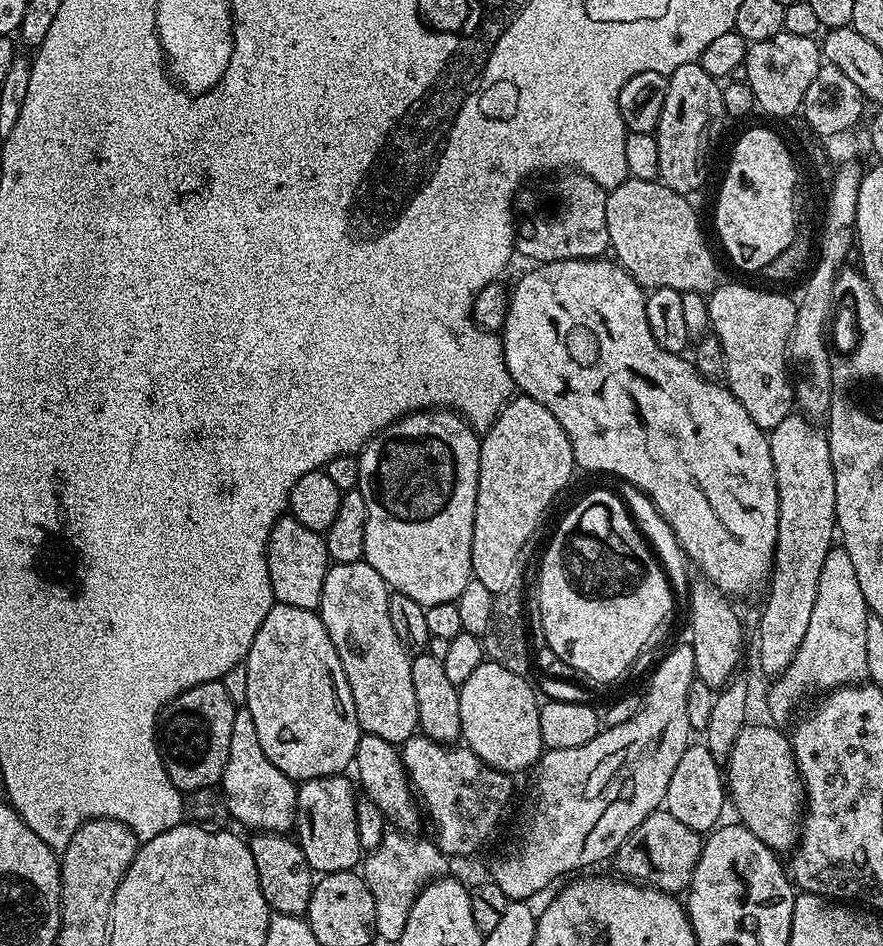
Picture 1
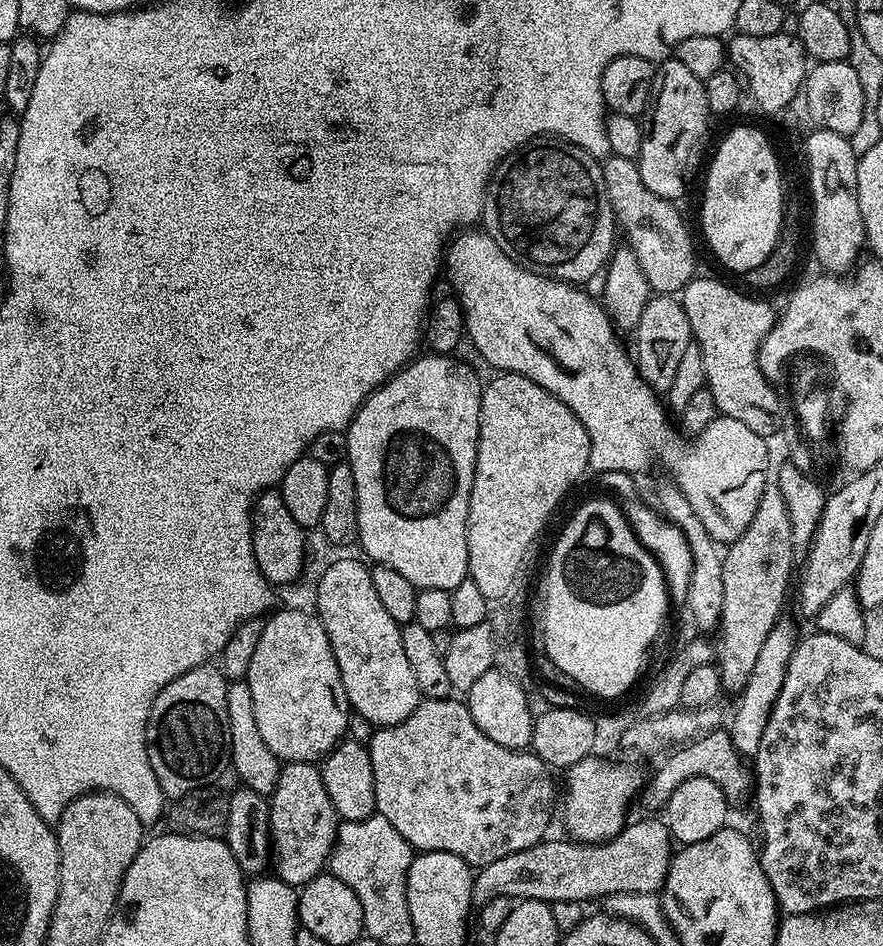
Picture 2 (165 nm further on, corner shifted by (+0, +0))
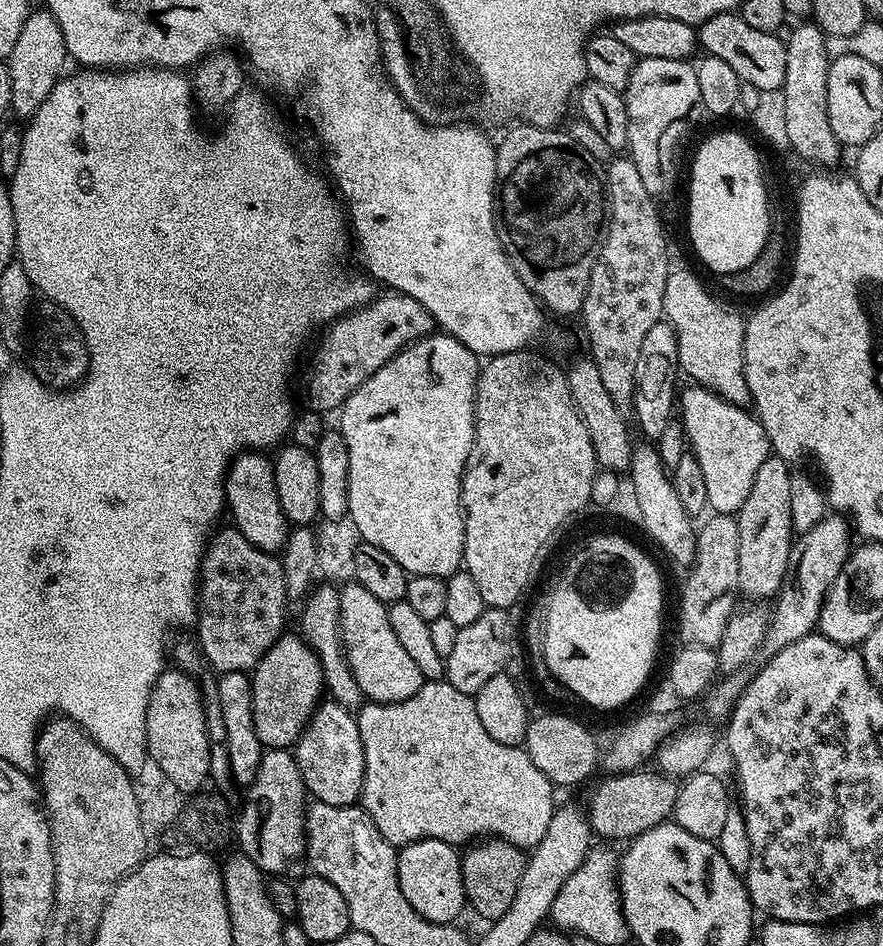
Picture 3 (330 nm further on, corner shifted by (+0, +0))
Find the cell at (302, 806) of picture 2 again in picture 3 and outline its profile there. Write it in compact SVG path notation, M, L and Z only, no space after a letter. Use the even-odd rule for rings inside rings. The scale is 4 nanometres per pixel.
M269 748L264 753L258 766L258 774L254 774L254 782L247 785L248 797L244 800L244 809L238 812L238 823L234 828L234 836L240 844L239 851L257 864L261 872L272 878L300 878L305 875L308 858L308 831L304 829L304 813L306 811L306 793L302 774L296 765L295 755L286 748Z

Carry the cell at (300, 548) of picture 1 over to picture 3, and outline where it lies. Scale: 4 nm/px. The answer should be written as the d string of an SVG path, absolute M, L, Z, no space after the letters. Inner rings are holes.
M245 450L228 465L228 474L224 478L224 498L227 511L232 511L231 523L246 537L251 544L262 550L276 554L283 549L288 540L290 525L288 519L282 514L282 502L278 502L278 490L274 482L274 463L268 460L263 451Z

